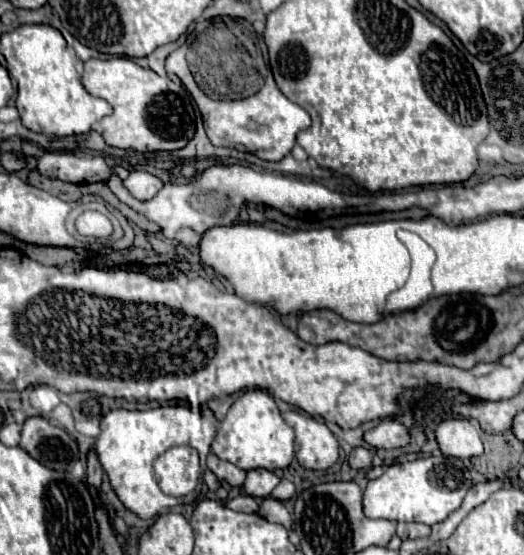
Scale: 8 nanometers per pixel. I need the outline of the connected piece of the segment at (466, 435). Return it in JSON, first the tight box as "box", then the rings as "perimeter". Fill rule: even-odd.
{"box":[435,419,483,459],"perimeter":[[[445,419],[437,425],[435,437],[443,455],[467,459],[483,453],[479,431],[467,419]]]}

